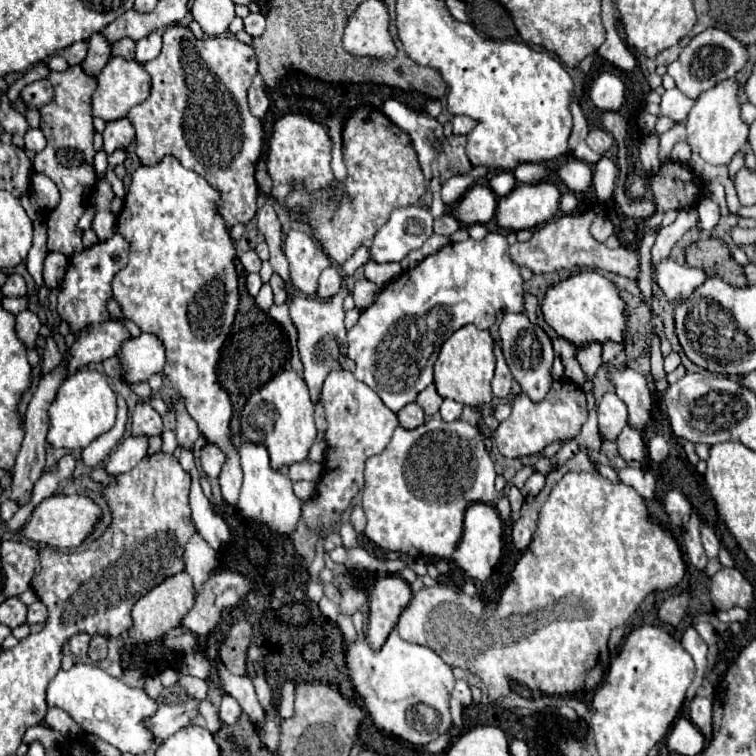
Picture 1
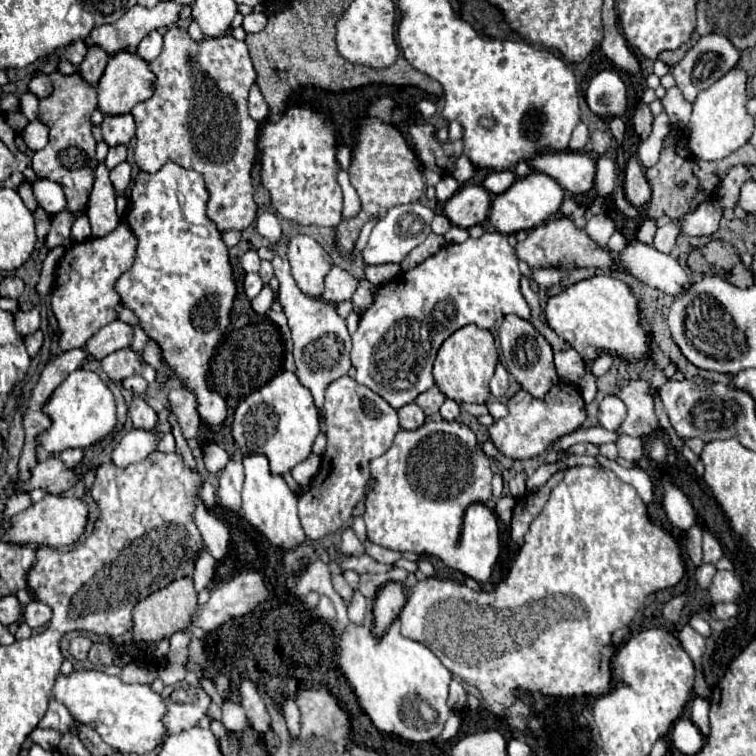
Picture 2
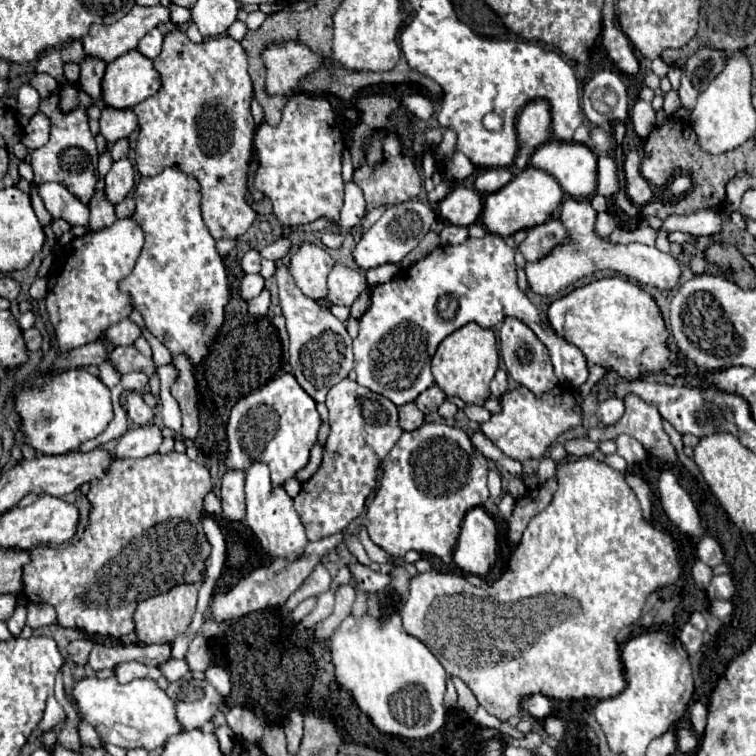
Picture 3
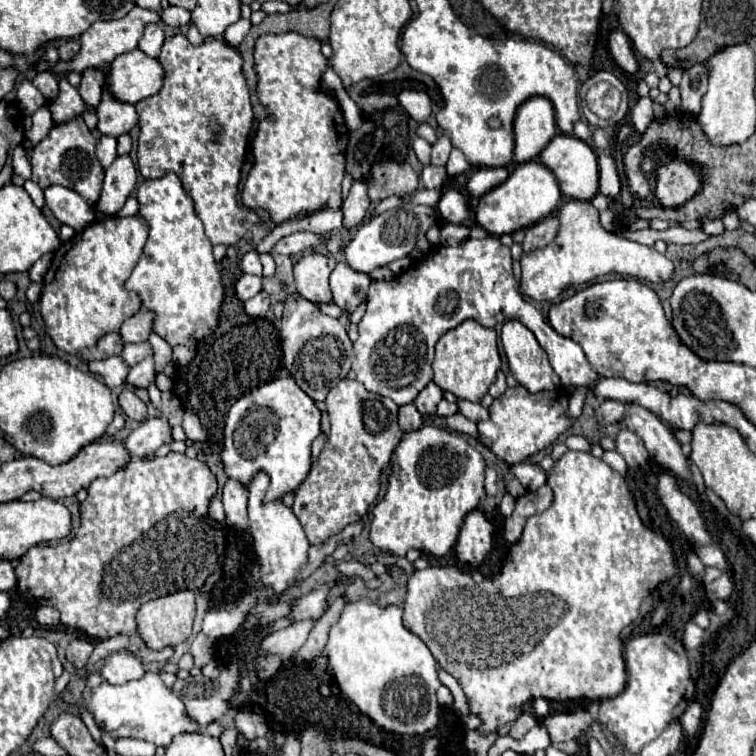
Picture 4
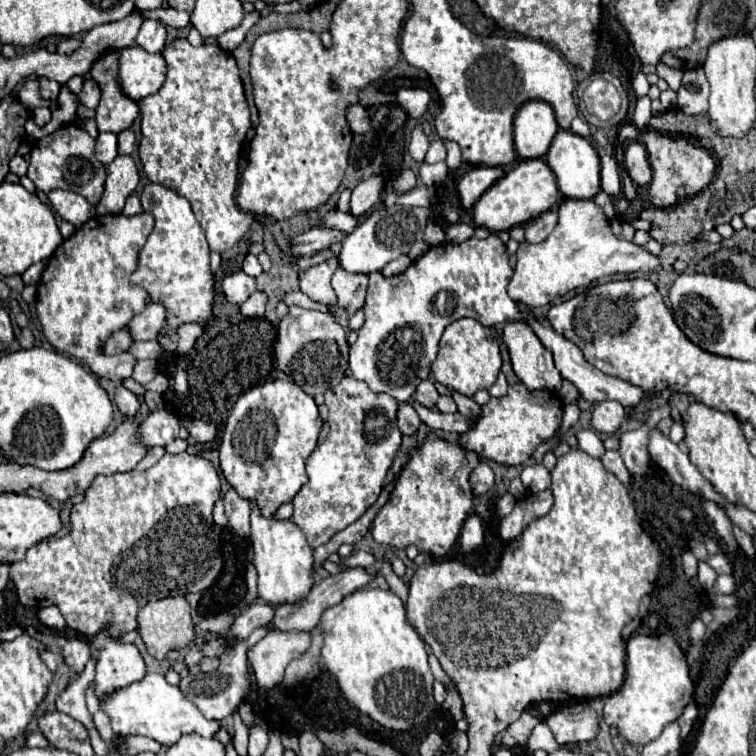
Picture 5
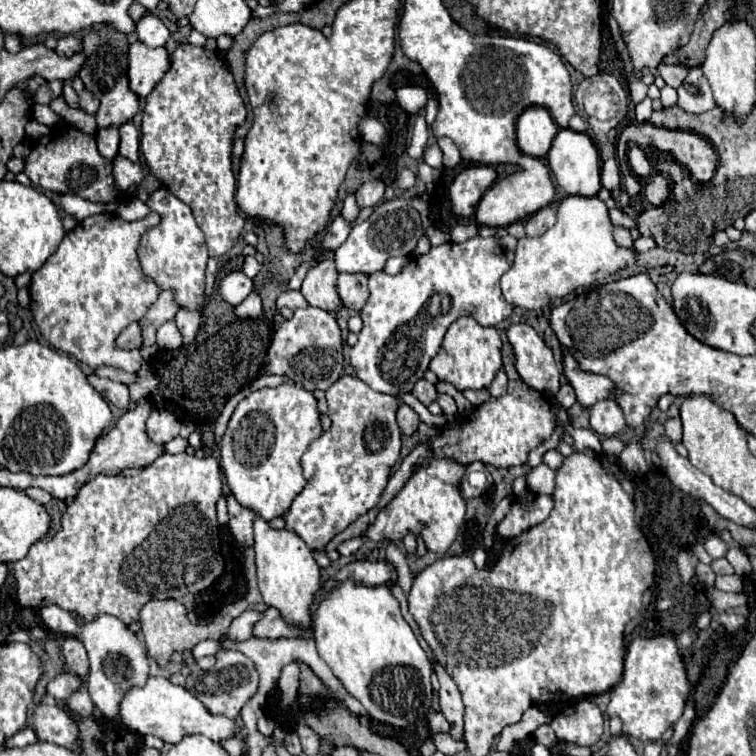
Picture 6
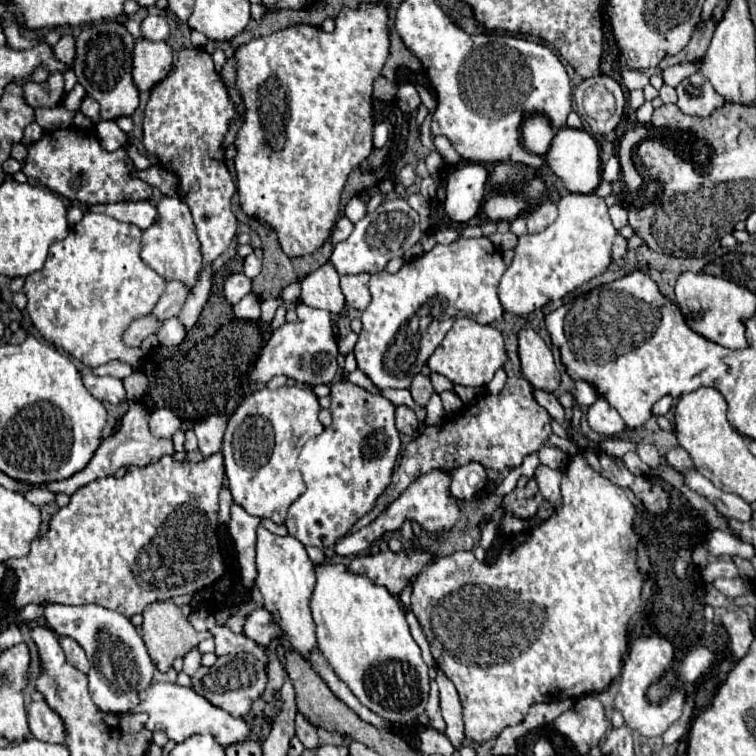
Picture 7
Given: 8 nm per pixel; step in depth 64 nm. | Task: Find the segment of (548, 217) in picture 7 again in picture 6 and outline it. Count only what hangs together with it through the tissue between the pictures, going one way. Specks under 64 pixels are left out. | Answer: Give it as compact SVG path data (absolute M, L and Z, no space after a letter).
M548 204L540 208L536 214L532 214L524 224L526 224L526 234L528 236L540 236L544 234L552 224L556 222L556 206Z

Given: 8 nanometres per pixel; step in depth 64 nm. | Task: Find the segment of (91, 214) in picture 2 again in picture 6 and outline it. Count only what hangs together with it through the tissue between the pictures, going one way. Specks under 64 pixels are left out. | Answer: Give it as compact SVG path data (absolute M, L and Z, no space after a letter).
M110 126L110 128L98 128L96 132L96 142L98 142L98 152L112 160L118 156L118 146L120 146L120 134L118 128Z

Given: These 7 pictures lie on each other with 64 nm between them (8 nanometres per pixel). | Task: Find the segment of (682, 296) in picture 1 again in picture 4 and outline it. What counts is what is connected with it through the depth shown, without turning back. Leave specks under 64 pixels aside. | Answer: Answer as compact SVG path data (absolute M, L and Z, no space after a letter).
M568 200L562 206L560 230L556 238L542 248L522 252L520 264L522 276L518 290L522 296L528 296L536 302L550 302L572 286L586 284L598 276L612 272L622 276L636 276L644 282L664 282L672 276L674 270L672 262L652 246L642 246L604 230L598 220L598 210L584 200Z

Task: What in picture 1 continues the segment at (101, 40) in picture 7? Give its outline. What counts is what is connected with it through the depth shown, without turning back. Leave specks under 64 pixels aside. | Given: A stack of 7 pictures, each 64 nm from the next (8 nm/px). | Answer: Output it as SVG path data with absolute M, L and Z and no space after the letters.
M128 118L112 120L106 122L102 136L104 136L104 150L114 152L118 148L126 148L134 140L134 126Z

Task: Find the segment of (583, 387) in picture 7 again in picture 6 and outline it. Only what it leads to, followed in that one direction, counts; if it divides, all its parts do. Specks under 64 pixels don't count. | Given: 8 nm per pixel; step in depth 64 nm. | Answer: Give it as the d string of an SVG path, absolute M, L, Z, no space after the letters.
M562 350L562 352L564 352L564 372L576 390L576 400L580 406L590 408L598 400L612 396L612 382L606 376L580 372L574 358L566 350Z

